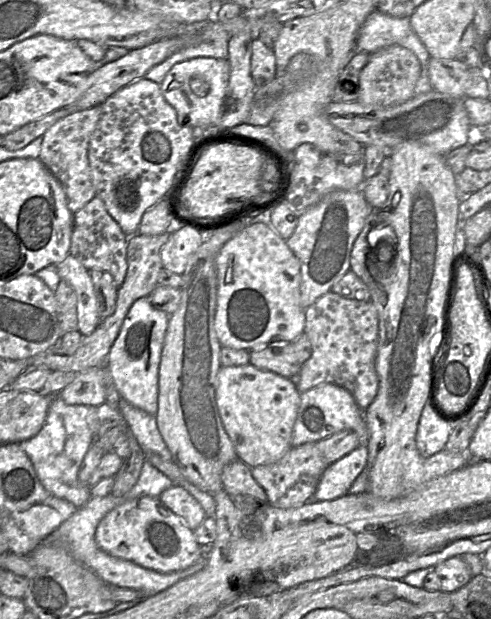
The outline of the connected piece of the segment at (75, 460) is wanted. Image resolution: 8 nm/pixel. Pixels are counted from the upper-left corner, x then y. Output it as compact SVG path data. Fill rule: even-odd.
M58 396L50 403L42 429L32 438L19 443L30 458L44 488L55 497L72 503L77 509L89 501L90 486L78 480L83 459L97 435L90 429L87 416L94 406L68 405Z

